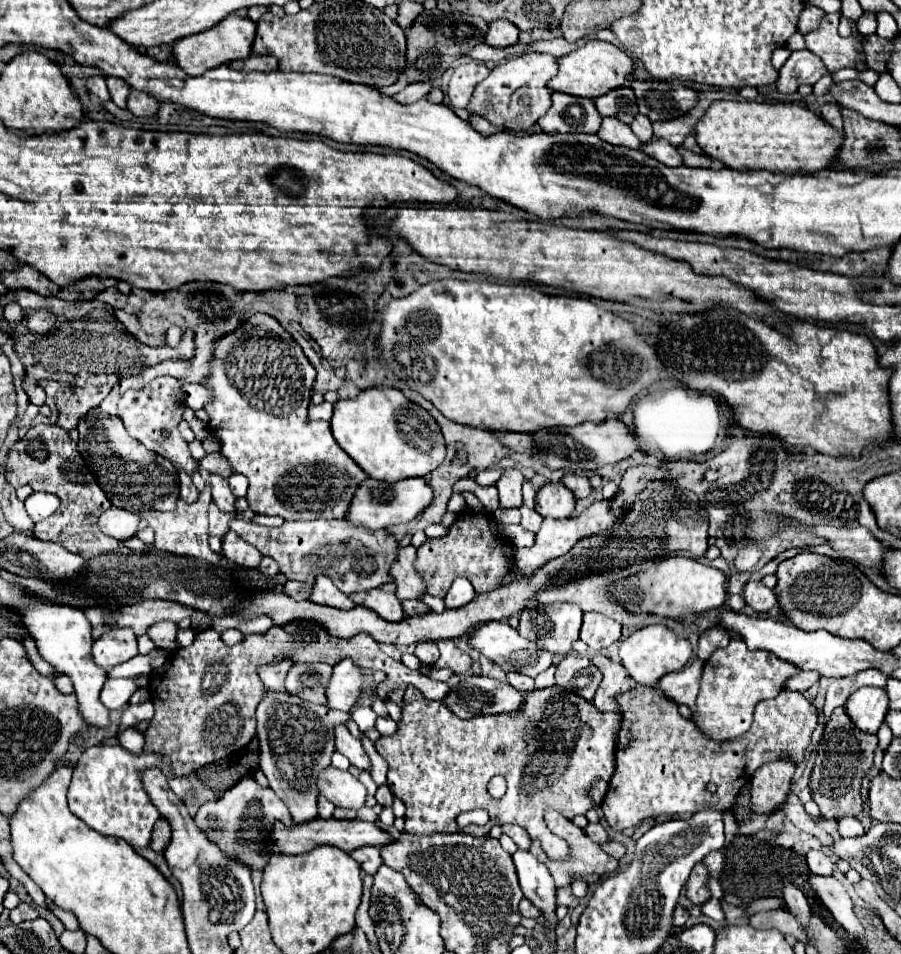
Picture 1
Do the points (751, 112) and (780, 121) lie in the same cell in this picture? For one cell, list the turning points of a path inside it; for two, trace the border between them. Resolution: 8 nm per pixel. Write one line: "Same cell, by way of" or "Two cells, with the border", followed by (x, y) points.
Same cell, by way of (767, 115)

